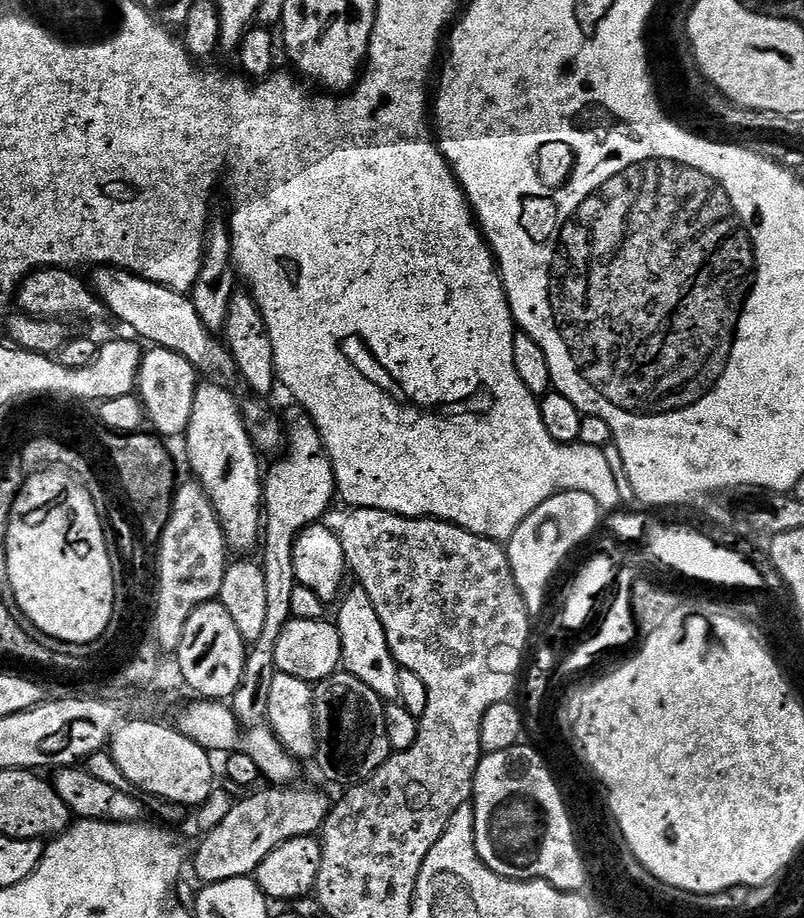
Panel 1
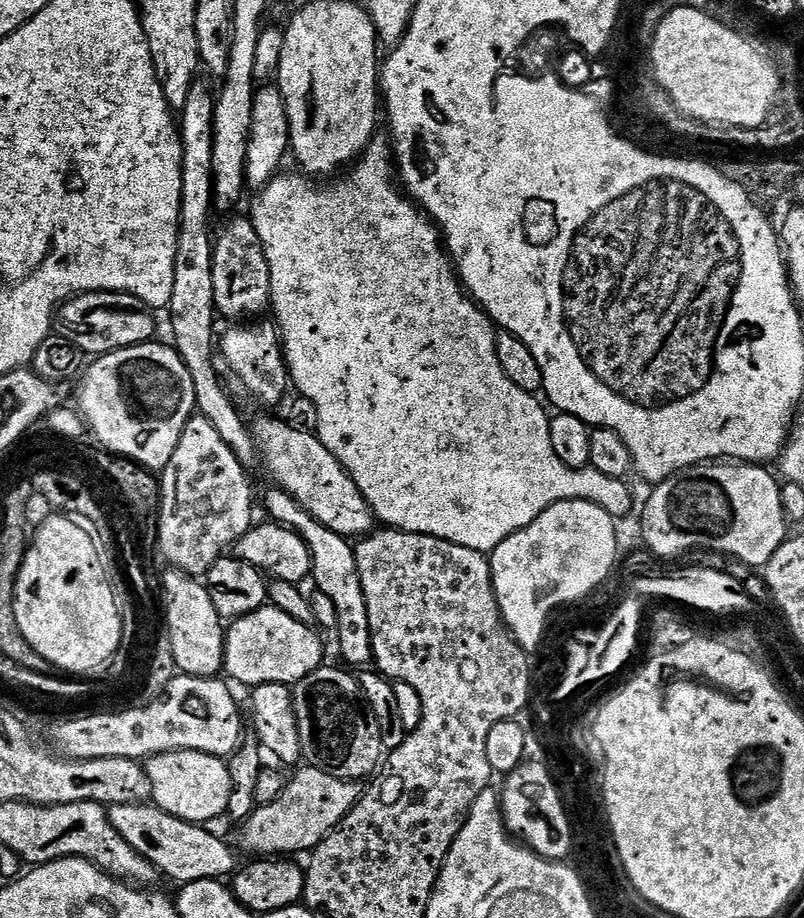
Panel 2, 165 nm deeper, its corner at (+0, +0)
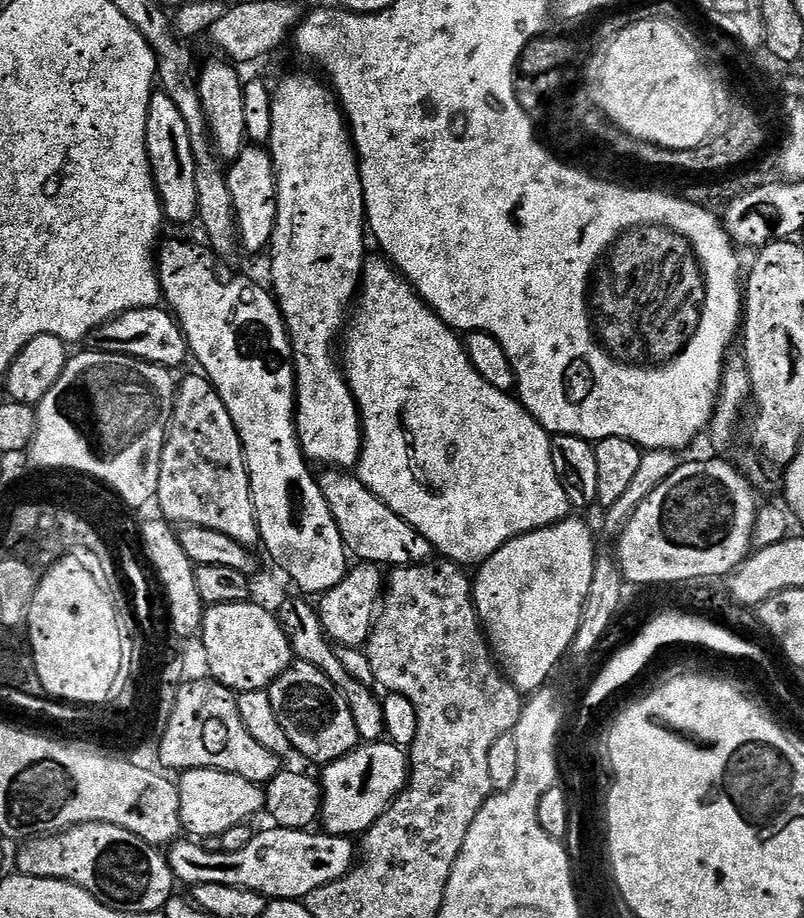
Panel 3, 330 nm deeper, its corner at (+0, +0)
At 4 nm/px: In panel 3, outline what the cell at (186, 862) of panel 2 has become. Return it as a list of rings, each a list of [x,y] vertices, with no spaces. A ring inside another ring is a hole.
[[[268,826],[265,832],[257,831],[252,842],[237,853],[215,850],[211,852],[208,848],[203,848],[203,843],[193,842],[191,839],[184,838],[179,842],[173,843],[167,849],[168,865],[176,875],[177,881],[181,885],[195,886],[198,884],[217,884],[218,886],[238,886],[242,890],[254,890],[262,894],[269,901],[273,900],[294,900],[303,901],[314,890],[328,885],[332,881],[337,881],[346,873],[351,872],[355,867],[354,850],[355,841],[349,837],[334,836],[325,832],[315,833],[314,830],[303,828],[278,828]]]

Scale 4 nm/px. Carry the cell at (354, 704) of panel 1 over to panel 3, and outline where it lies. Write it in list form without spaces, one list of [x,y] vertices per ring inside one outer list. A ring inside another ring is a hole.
[[[297,663],[273,682],[270,695],[293,749],[319,766],[350,754],[361,743],[360,728],[340,688],[312,664]]]

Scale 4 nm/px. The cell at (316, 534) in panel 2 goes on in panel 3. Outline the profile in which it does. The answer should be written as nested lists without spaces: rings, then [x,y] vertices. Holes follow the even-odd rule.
[[[172,240],[165,248],[163,245],[158,252],[160,290],[167,307],[174,313],[184,330],[184,336],[188,340],[191,355],[194,360],[196,356],[197,362],[204,367],[201,368],[203,375],[207,376],[218,390],[226,410],[230,410],[230,418],[238,430],[240,441],[244,443],[244,456],[248,459],[248,473],[252,482],[252,501],[256,511],[256,521],[258,522],[262,548],[265,548],[272,555],[271,563],[273,565],[285,568],[286,573],[290,574],[293,585],[297,589],[301,588],[304,592],[323,594],[334,586],[338,586],[338,582],[342,582],[349,576],[348,560],[350,561],[350,553],[344,544],[342,534],[338,530],[336,519],[332,517],[332,508],[326,502],[324,490],[320,487],[320,481],[315,475],[312,477],[312,472],[308,469],[310,467],[309,461],[304,455],[304,449],[300,447],[300,437],[296,431],[296,362],[292,350],[292,339],[288,337],[288,327],[284,324],[284,316],[280,312],[280,306],[275,295],[267,287],[264,287],[265,289],[259,288],[254,281],[247,280],[244,276],[224,276],[224,268],[220,263],[222,263],[221,257],[212,248],[204,244],[202,246],[200,244],[191,244],[188,240]]]

